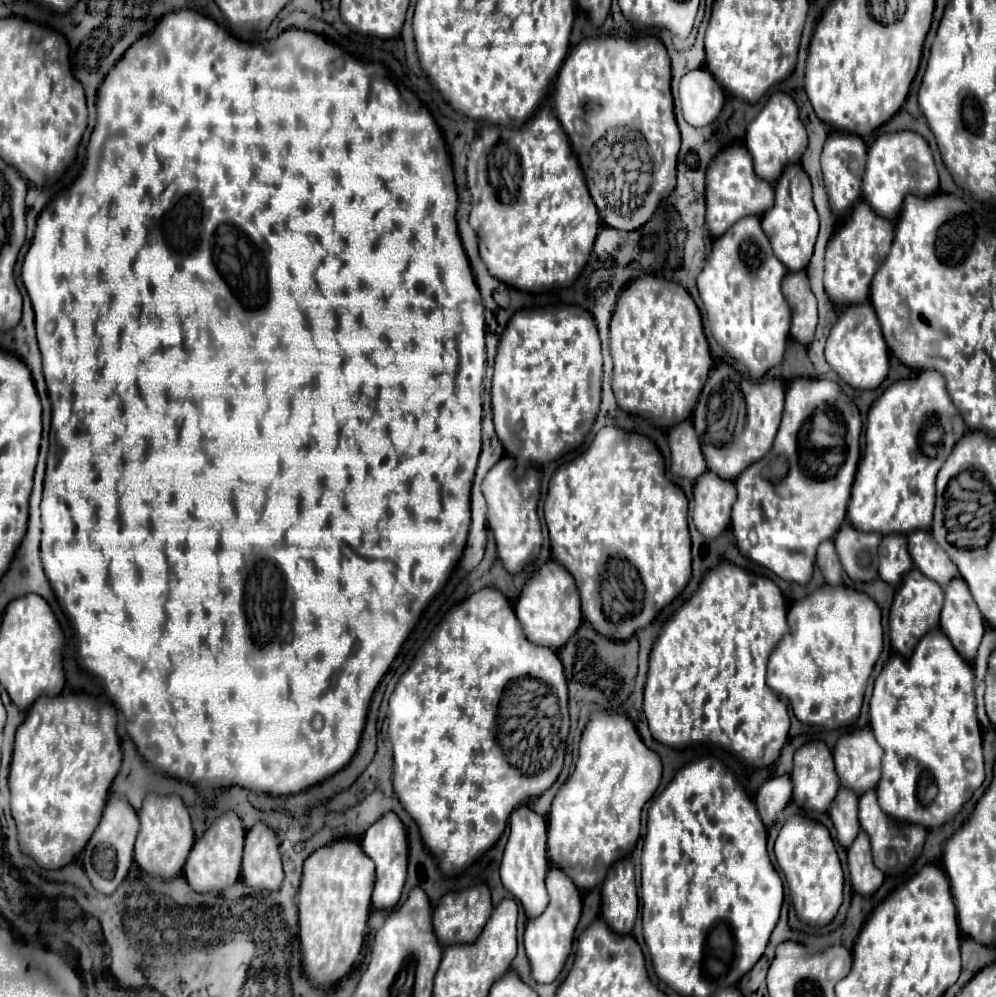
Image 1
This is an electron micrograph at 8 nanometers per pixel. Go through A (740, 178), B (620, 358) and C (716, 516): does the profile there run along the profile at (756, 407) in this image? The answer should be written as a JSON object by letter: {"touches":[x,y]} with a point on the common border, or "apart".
{"A":"apart","B":{"touches":[701,391]},"C":{"touches":[720,477]}}

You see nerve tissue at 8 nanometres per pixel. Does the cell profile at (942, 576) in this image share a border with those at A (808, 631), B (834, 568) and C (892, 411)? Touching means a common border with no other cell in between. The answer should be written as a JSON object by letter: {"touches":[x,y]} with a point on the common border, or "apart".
{"A":"apart","B":"apart","C":{"touches":[918,529]}}

